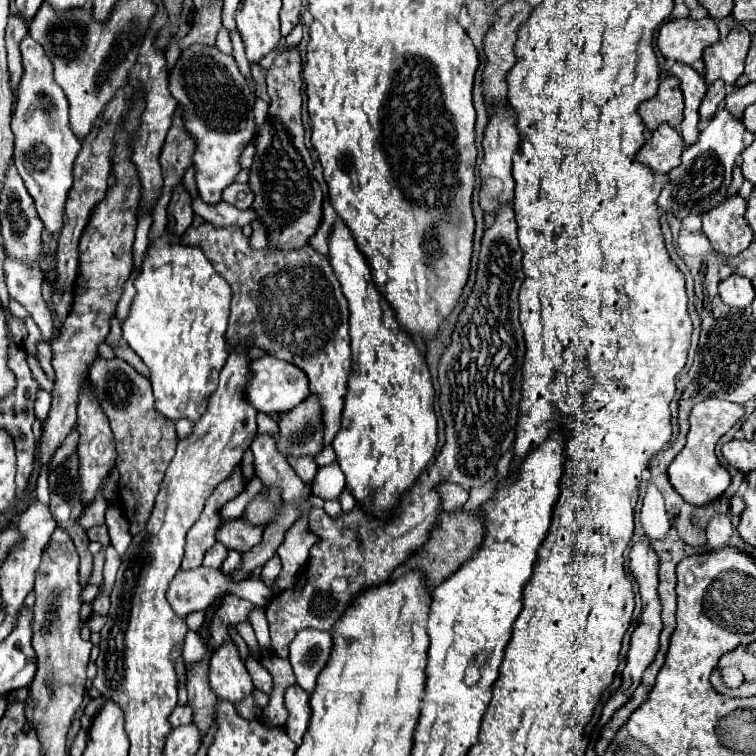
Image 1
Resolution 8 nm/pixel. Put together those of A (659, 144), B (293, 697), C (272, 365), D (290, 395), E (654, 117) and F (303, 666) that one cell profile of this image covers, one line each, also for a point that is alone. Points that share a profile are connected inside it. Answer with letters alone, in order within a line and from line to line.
A
B
C D
E
F

